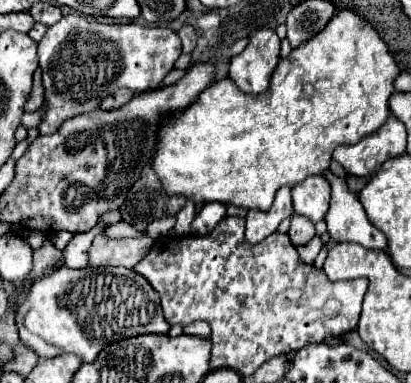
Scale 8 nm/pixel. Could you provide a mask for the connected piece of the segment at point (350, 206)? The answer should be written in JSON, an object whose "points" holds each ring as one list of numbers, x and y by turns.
{"points":[[326,171,324,177,332,185,332,199,326,215,330,239,336,243,360,243,366,249,386,249,386,235,370,225,366,211,362,209,356,193,350,193,346,181,334,177,330,171]]}

